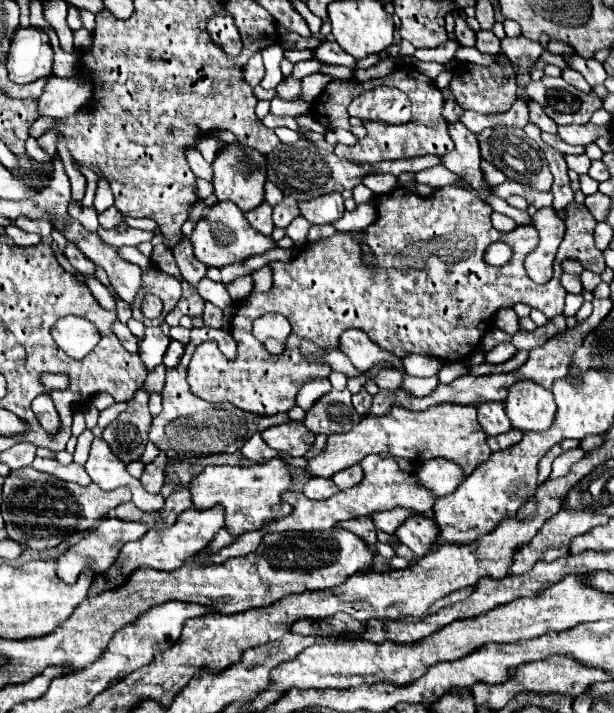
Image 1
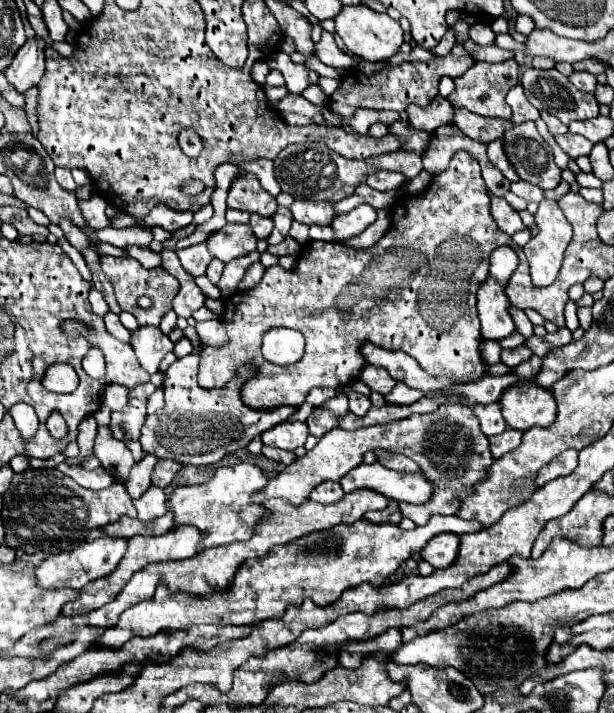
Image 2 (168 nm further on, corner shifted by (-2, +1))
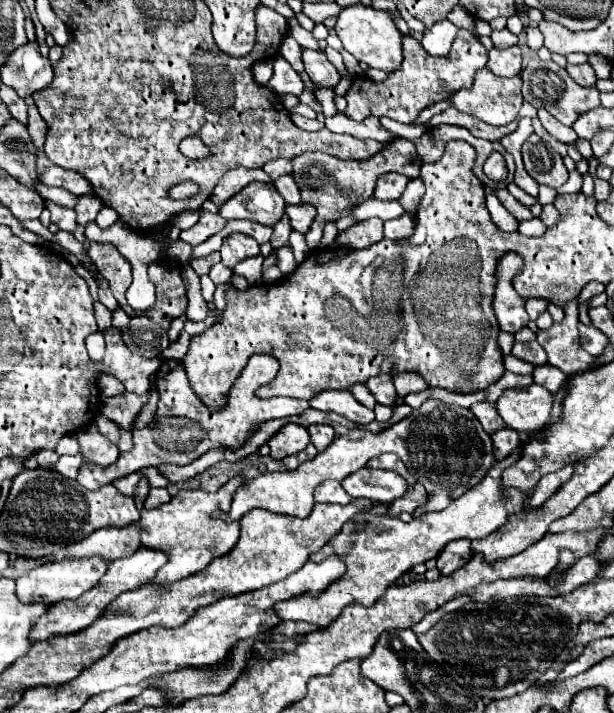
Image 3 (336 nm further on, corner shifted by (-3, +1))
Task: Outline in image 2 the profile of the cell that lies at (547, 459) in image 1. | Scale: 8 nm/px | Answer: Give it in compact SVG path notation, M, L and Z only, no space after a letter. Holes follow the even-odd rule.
M567 449L567 451L563 451L557 459L553 459L549 465L545 465L545 467L539 471L539 475L537 475L537 479L535 479L535 485L537 485L537 487L543 487L545 483L549 483L549 481L553 481L553 479L557 479L557 477L569 475L575 467L577 467L577 451Z

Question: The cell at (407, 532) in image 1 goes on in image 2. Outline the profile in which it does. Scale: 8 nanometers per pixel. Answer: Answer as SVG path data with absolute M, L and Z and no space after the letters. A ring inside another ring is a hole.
M451 533L437 535L421 551L421 557L427 563L431 563L435 569L451 567L451 563L455 563L455 555L459 555L459 537L451 535Z

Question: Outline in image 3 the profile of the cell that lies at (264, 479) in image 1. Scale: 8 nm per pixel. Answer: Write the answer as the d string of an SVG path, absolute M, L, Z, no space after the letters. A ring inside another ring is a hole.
M238 475L234 479L230 479L228 483L224 483L224 487L220 487L214 493L206 493L202 489L182 489L178 491L178 495L174 495L168 503L156 507L156 509L142 509L140 513L140 525L144 527L142 531L142 545L144 547L152 547L152 549L160 549L164 553L168 553L170 561L168 565L164 565L158 575L152 579L152 583L156 585L168 585L174 583L178 579L184 579L192 573L202 571L214 557L226 555L240 537L240 521L222 521L216 519L214 513L222 511L226 513L230 509L230 501L232 495L244 487L244 475Z

